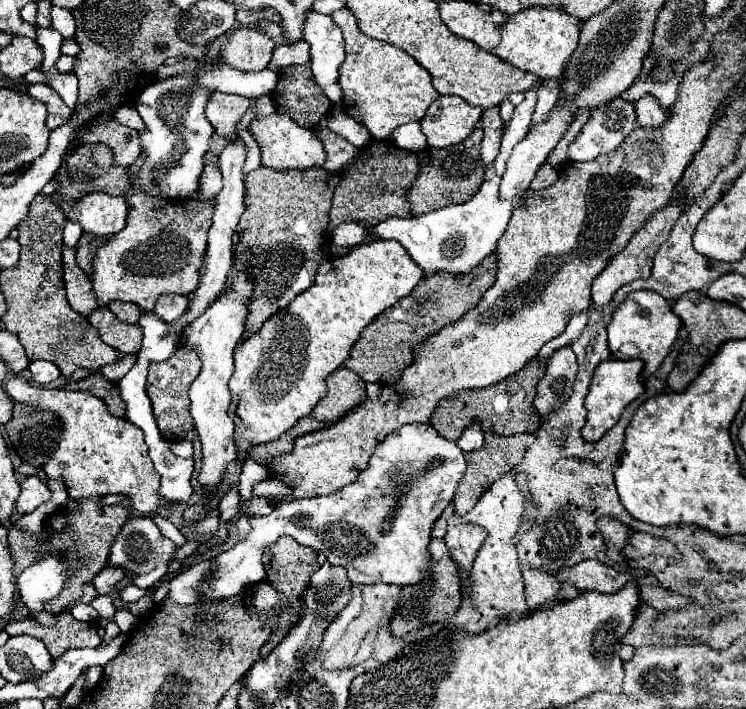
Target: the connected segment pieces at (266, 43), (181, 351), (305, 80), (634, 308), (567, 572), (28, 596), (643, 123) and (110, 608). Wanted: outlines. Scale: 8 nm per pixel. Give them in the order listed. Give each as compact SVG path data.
M238 29L230 33L230 43L220 55L238 69L262 71L268 67L274 51L274 41L258 29Z
M180 345L176 353L164 361L164 363L150 363L148 371L148 381L146 381L146 391L152 401L152 411L160 429L160 435L166 441L182 441L190 429L194 429L194 419L190 417L190 399L188 399L188 389L192 381L198 377L202 369L202 363L198 355L192 349L186 349Z
M310 63L286 67L280 73L280 81L272 93L278 113L290 115L300 127L312 129L322 115L332 109L330 99L318 89L310 73Z
M632 291L614 311L612 321L608 325L608 347L614 357L620 357L620 347L624 343L634 343L640 353L638 357L644 361L642 379L648 379L668 355L672 343L676 341L680 331L680 319L672 313L672 305L654 291Z
M582 561L574 567L560 569L554 575L560 583L570 579L580 591L598 591L598 593L616 593L630 579L628 573L618 573L614 567L608 567L600 561Z
M50 553L40 563L30 565L18 575L18 587L22 593L24 605L30 609L30 617L38 611L44 611L44 603L56 597L66 579L64 561Z
M644 95L642 99L638 99L634 103L634 109L636 109L640 127L658 127L666 119L666 111L650 95Z
M96 597L92 603L90 603L100 617L108 619L108 631L114 633L114 629L118 631L116 623L114 623L114 613L116 613L116 607L114 607L114 597Z

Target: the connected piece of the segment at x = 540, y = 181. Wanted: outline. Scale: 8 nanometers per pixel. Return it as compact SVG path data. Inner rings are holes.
M544 163L544 165L538 169L536 177L532 179L532 183L530 183L530 189L532 189L532 191L546 189L546 187L554 185L554 181L556 181L556 179L558 179L558 171L554 173L554 167L550 167L548 163Z

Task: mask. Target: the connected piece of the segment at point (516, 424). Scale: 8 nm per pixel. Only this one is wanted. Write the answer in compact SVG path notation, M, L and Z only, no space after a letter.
M536 357L522 373L514 373L514 377L508 377L506 381L500 381L498 385L490 385L490 389L474 389L474 393L458 393L458 397L450 397L450 401L442 401L438 409L434 409L434 417L430 417L432 427L446 439L458 441L462 431L472 425L474 419L482 423L484 431L494 431L498 435L516 435L516 433L534 433L540 427L540 417L534 409L534 397L536 397L536 383L544 375L544 363L540 363Z

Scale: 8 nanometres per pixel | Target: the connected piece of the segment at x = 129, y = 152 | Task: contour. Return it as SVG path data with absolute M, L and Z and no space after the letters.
M108 119L104 123L92 123L88 133L84 135L84 143L108 145L114 151L116 163L124 167L130 167L142 153L138 131L126 125L118 125L116 119Z

